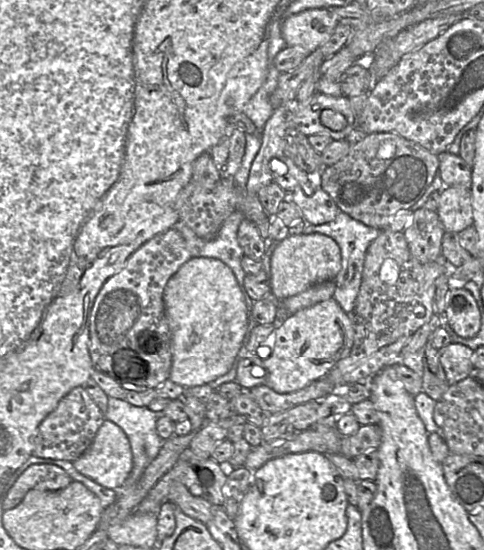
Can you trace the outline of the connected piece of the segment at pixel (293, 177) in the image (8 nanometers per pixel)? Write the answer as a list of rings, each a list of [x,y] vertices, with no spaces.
[[[284,155],[270,161],[270,171],[273,181],[286,193],[291,193],[300,186],[307,196],[311,196],[320,187],[319,174],[308,174]]]

